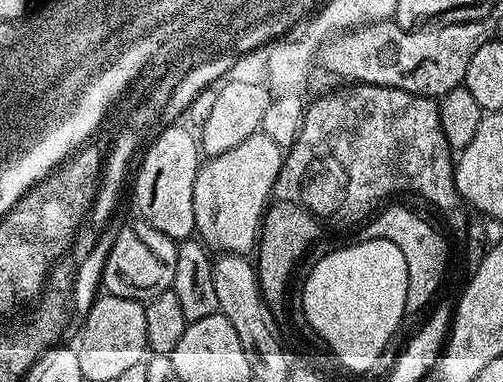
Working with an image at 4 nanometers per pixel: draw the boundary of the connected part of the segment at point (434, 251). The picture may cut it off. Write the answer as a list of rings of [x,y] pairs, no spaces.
[[[428,218],[422,222],[374,222],[369,219],[357,234],[354,234],[354,238],[358,242],[388,240],[403,253],[404,262],[408,265],[408,291],[405,297],[407,315],[413,316],[435,299],[434,294],[444,278],[448,264],[448,244]]]

